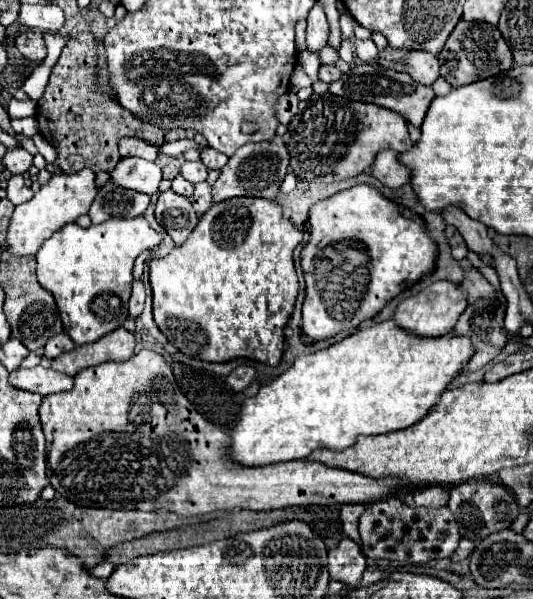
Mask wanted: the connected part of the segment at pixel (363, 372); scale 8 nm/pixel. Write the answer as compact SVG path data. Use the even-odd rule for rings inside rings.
M392 319L376 323L322 351L298 357L286 373L262 385L256 397L246 399L236 425L230 429L230 457L240 465L256 467L306 459L316 449L340 451L354 445L360 435L408 429L436 407L440 395L468 365L472 355L472 341L468 337L448 333L440 335L440 339L416 339L416 335L400 331Z

